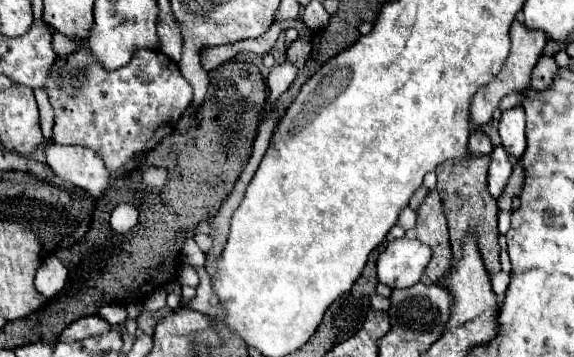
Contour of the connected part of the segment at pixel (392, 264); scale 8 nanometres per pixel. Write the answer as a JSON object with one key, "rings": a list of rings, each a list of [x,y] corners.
{"rings":[[[392,240],[378,256],[378,280],[390,288],[410,288],[424,274],[430,256],[430,248],[418,240]]]}

